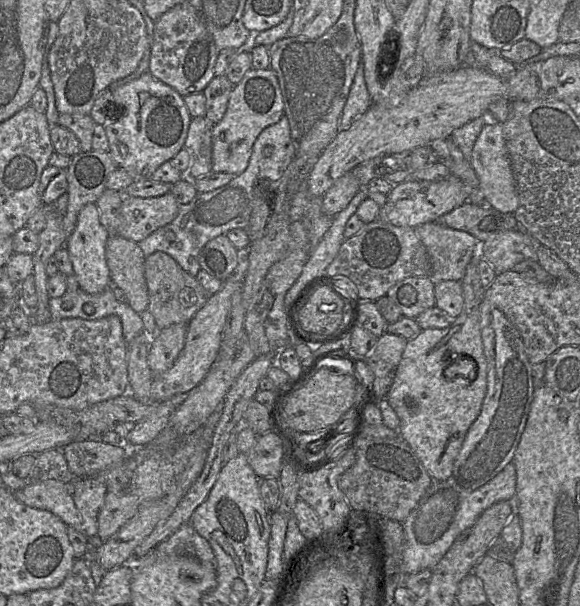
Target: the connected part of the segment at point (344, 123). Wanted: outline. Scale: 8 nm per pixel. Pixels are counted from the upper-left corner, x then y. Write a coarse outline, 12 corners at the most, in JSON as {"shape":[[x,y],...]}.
{"shape":[[361,60],[338,120],[349,129],[372,100]]}

